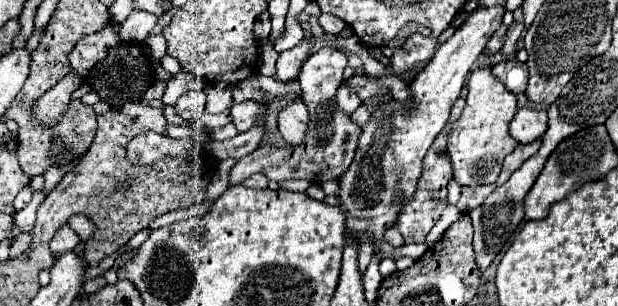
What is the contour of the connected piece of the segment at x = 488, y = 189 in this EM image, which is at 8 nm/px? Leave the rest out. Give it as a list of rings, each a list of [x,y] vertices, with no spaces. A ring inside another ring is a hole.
[[[488,184],[488,186],[476,186],[476,188],[468,188],[468,186],[462,186],[462,198],[460,202],[456,204],[458,210],[462,212],[468,212],[476,206],[480,206],[492,192],[496,190],[496,184]]]

